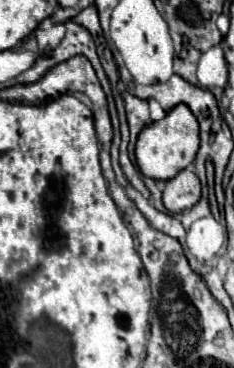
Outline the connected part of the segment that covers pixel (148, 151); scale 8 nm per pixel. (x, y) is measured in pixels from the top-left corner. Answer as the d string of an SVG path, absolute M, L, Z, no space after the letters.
M177 105L171 109L163 121L155 121L143 129L137 137L135 145L135 157L139 171L145 177L151 177L155 181L171 181L177 173L187 169L199 151L199 123L195 121L195 115L187 109L187 105Z

